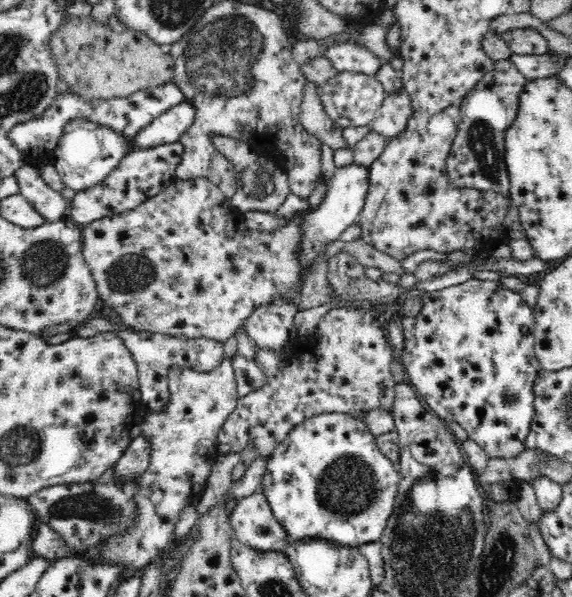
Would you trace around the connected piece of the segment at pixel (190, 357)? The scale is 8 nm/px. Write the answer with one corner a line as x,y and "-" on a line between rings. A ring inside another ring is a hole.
94,317
89,318
83,327
79,327
74,336
77,338
95,337
105,332
113,332
119,336
125,347
130,351
138,368
140,392
142,403
147,406
148,414
164,412
169,403
170,389
168,384
169,371
172,369
191,369
201,373
215,371
223,361
227,361
223,342
214,339
195,338
189,339
181,335
165,335
156,331
135,331
133,329
121,328
111,321

